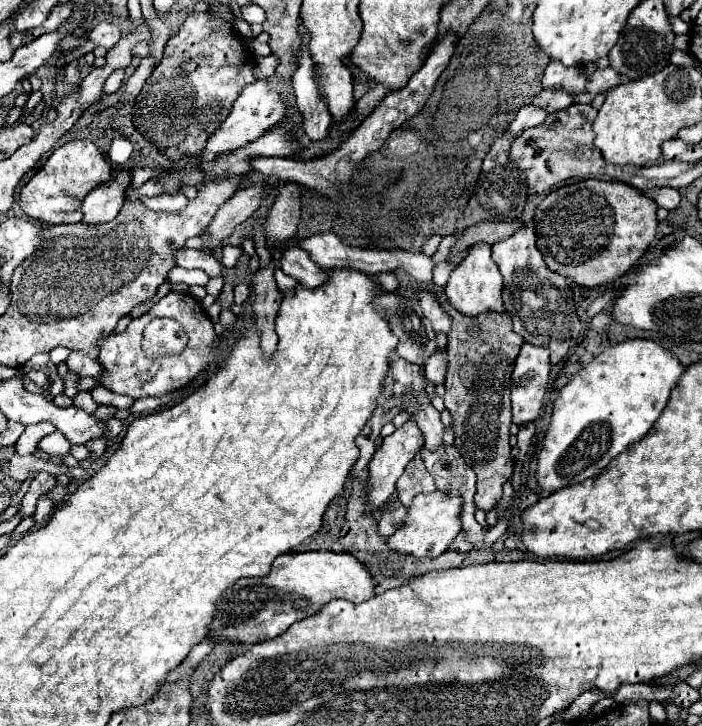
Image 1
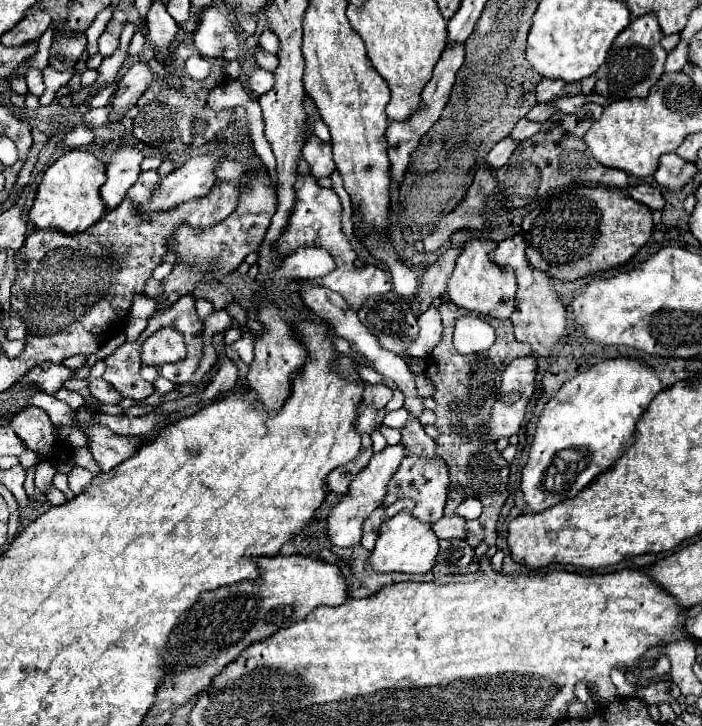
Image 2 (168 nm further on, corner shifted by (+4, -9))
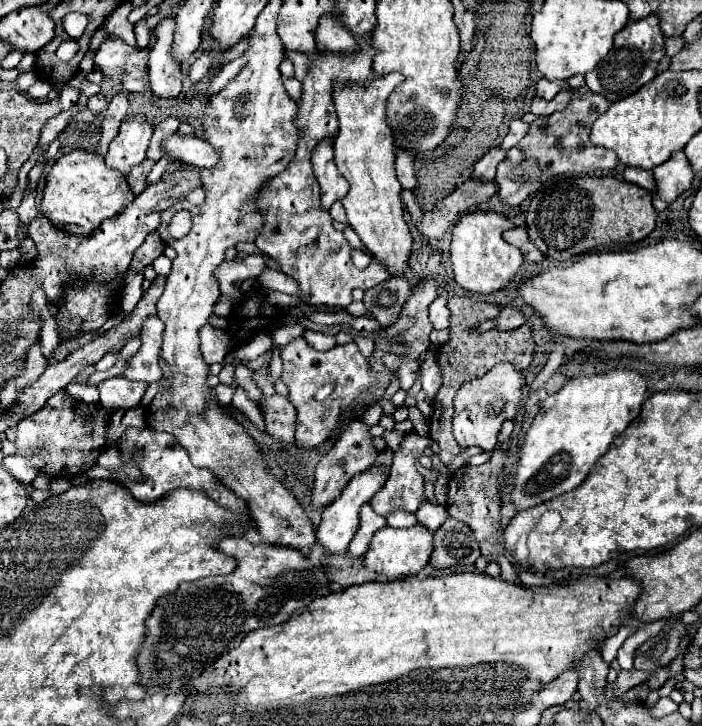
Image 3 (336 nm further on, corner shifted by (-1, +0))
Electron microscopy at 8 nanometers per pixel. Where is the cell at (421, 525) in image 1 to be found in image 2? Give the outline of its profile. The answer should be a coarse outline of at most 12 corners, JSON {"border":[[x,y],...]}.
{"border":[[410,511],[384,521],[370,565],[428,573],[438,537]]}

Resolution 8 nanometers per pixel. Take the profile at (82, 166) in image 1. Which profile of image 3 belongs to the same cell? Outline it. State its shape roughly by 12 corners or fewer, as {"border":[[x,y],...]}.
{"border":[[71,150],[47,174],[41,212],[89,236],[133,200],[101,154]]}

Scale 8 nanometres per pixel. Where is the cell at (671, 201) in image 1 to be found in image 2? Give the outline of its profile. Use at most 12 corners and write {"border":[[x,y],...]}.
{"border":[[650,183],[628,187],[632,199],[652,211],[664,207],[660,189]]}

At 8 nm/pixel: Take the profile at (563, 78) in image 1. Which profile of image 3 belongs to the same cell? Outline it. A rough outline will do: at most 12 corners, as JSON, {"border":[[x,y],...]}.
{"border":[[565,80],[537,82],[537,96],[551,100],[557,92],[569,88]]}

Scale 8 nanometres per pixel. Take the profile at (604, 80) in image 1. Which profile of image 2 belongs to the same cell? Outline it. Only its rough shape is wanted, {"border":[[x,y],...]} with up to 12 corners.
{"border":[[566,95],[552,103],[556,111],[574,113],[586,103],[584,95]]}

